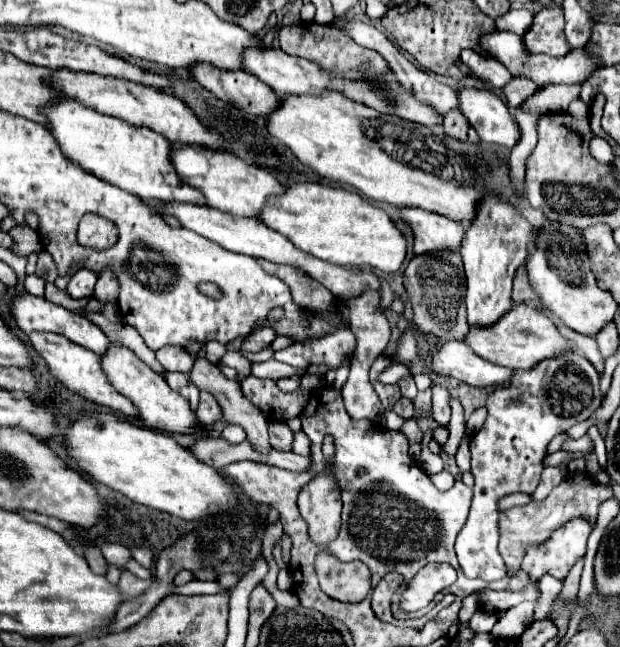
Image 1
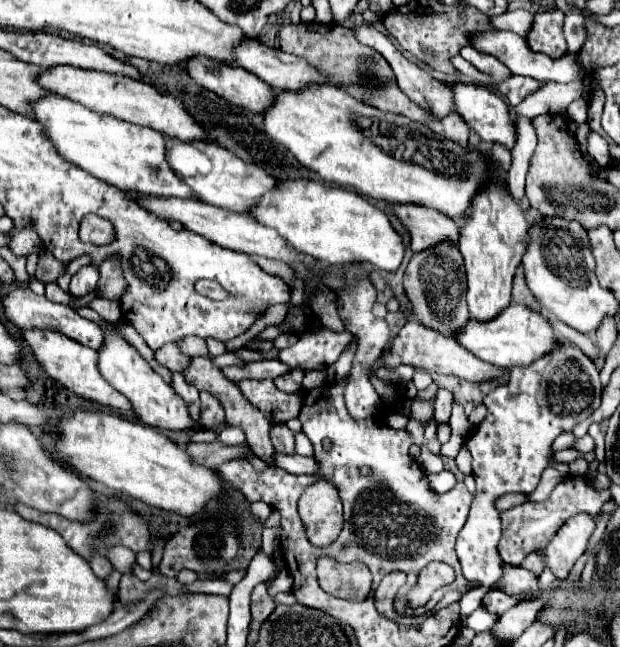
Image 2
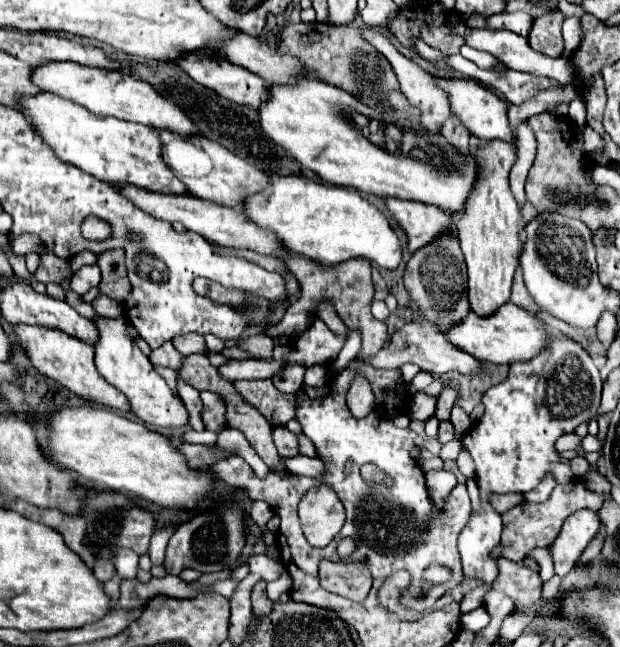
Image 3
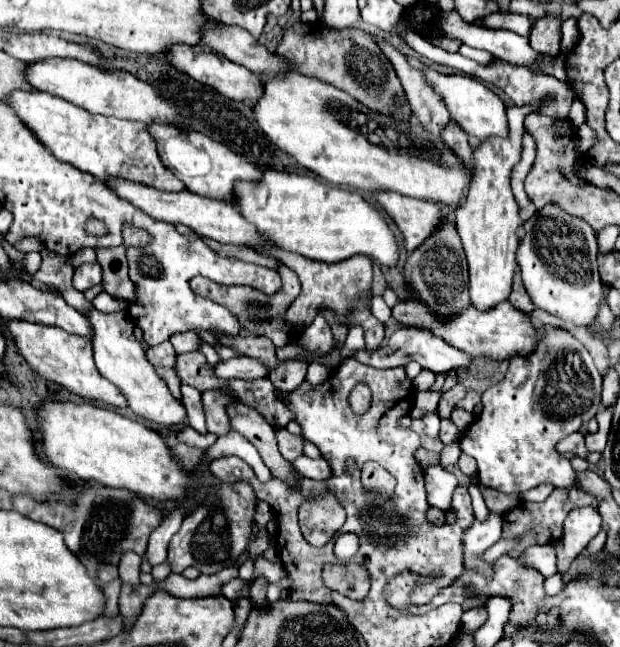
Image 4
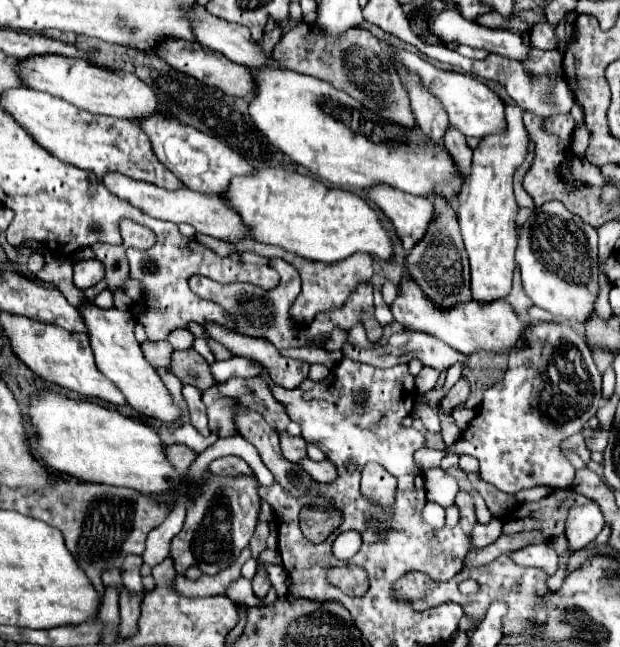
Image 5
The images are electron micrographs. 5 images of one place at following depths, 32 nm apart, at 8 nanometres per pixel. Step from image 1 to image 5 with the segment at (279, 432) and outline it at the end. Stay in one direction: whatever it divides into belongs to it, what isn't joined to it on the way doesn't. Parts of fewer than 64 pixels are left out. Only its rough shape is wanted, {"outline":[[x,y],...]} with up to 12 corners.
{"outline":[[280,436],[282,454],[290,462],[306,458],[302,436]]}

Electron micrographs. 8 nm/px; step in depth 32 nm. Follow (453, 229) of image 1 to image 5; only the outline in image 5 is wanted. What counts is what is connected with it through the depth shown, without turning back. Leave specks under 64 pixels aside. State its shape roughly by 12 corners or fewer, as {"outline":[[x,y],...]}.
{"outline":[[388,184],[366,194],[410,252],[432,220],[432,202]]}

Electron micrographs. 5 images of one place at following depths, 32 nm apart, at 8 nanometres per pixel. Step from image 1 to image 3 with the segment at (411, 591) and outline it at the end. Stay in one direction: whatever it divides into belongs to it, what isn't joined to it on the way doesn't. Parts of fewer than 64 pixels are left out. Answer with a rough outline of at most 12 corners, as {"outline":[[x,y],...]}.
{"outline":[[438,564],[426,570],[424,582],[428,586],[440,584],[450,578],[444,566]]}

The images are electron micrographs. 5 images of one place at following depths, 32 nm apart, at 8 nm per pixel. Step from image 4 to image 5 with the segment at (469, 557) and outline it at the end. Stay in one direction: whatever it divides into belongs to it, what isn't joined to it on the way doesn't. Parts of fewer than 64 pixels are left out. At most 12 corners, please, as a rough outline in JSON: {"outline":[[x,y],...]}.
{"outline":[[494,516],[472,531],[472,548],[492,544],[502,534],[502,520]]}

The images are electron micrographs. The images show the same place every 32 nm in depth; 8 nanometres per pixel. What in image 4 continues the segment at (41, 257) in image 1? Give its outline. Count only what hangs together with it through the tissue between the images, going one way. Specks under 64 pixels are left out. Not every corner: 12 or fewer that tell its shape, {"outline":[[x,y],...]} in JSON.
{"outline":[[42,252],[34,280],[56,286],[64,300],[82,314],[92,306],[74,290],[68,258]]}

